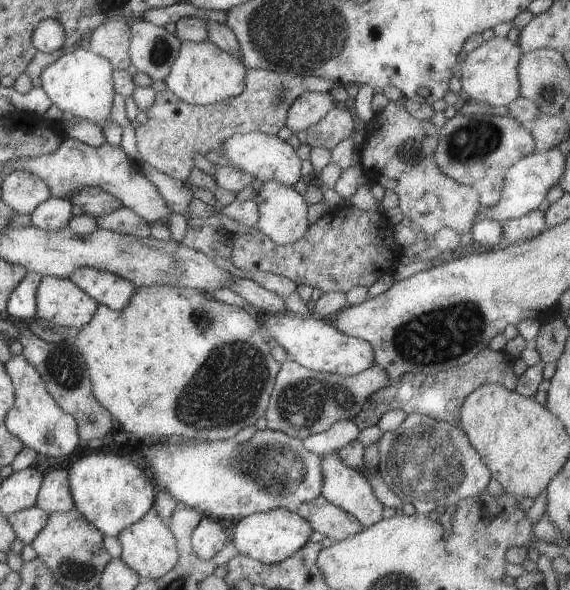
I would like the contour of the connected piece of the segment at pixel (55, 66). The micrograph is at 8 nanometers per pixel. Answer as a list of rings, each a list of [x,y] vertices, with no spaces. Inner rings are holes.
[[[77,48],[71,53],[63,53],[58,59],[49,63],[41,72],[41,88],[51,104],[62,113],[92,121],[102,126],[103,138],[111,146],[120,146],[122,128],[107,123],[115,94],[112,84],[112,70],[109,60],[90,52],[89,48]]]

